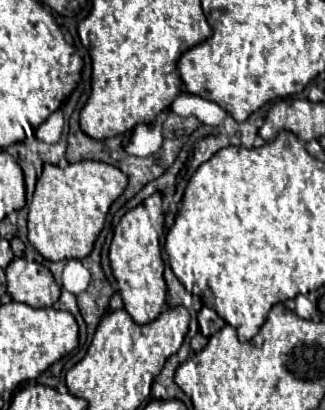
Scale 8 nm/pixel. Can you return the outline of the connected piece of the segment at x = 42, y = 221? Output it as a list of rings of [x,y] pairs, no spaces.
[[[99,161],[69,163],[63,169],[43,165],[29,207],[29,243],[49,261],[85,259],[101,233],[111,203],[125,191],[127,177],[113,165]]]

